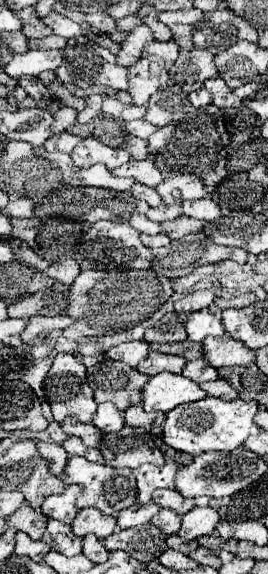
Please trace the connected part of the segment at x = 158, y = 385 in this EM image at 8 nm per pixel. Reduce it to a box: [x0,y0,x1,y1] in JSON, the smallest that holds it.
[143,373,205,411]

